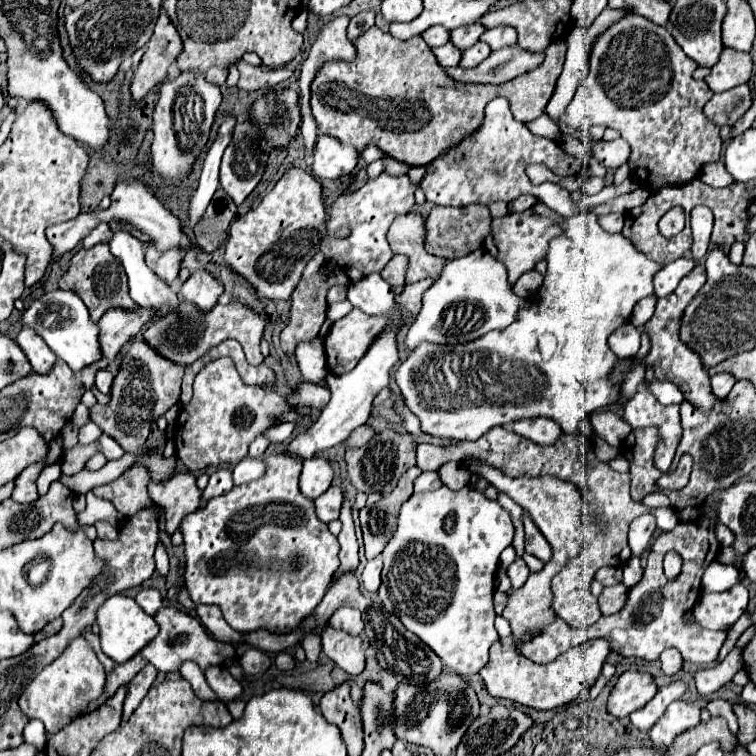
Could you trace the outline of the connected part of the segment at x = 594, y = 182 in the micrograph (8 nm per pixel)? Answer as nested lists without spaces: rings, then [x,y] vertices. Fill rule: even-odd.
[[[589,177],[589,179],[585,181],[585,185],[583,185],[583,191],[585,191],[585,195],[589,197],[589,195],[599,193],[599,191],[603,189],[603,185],[605,185],[605,179],[599,179],[599,177]]]

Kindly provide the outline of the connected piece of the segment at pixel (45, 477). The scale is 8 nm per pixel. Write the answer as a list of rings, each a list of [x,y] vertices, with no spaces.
[[[59,463],[45,467],[43,471],[41,471],[39,475],[39,483],[37,483],[39,493],[45,495],[47,489],[49,489],[49,485],[51,485],[53,481],[59,481],[59,479],[61,479],[61,467],[59,467]]]

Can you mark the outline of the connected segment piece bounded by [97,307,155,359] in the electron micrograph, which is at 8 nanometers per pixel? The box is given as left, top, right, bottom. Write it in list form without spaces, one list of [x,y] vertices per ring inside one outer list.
[[[113,307],[107,309],[105,315],[99,319],[99,343],[103,347],[103,355],[107,359],[115,359],[119,355],[121,347],[127,345],[133,337],[139,335],[139,331],[155,317],[153,309],[139,307],[139,309],[121,309]]]

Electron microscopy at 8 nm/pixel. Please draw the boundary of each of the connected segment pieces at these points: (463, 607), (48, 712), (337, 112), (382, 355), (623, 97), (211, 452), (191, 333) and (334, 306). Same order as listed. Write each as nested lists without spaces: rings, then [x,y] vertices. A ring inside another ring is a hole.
[[[443,485],[437,491],[413,493],[401,505],[397,531],[381,553],[383,573],[377,595],[381,595],[379,599],[385,611],[397,615],[409,631],[413,631],[427,647],[431,647],[433,653],[437,653],[445,667],[463,677],[479,673],[479,669],[487,663],[491,643],[499,639],[493,627],[493,581],[499,567],[499,555],[505,547],[511,545],[511,539],[511,517],[497,501],[483,499],[483,493],[471,485],[459,491],[451,491]]]
[[[77,637],[63,653],[59,659],[55,659],[51,665],[45,667],[43,673],[39,673],[31,687],[19,697],[19,707],[29,719],[39,719],[45,725],[45,731],[53,735],[71,719],[83,711],[91,701],[95,701],[105,687],[105,669],[99,663],[93,647],[83,639]]]
[[[371,27],[367,33],[359,35],[353,41],[357,57],[353,61],[329,61],[317,71],[311,83],[311,111],[317,121],[317,127],[323,135],[331,135],[343,145],[353,145],[357,151],[363,151],[365,145],[377,145],[387,157],[407,163],[411,167],[423,167],[441,157],[451,147],[459,145],[465,137],[473,135],[483,123],[483,109],[495,97],[505,97],[513,111],[513,117],[521,123],[533,121],[545,113],[545,105],[553,95],[555,83],[561,75],[565,61],[567,45],[565,41],[555,41],[547,47],[545,61],[529,75],[521,75],[503,85],[473,85],[453,81],[443,67],[439,67],[435,55],[417,35],[409,41],[399,41],[389,33],[383,33],[377,27]]]
[[[385,331],[373,343],[373,347],[367,351],[367,355],[359,361],[359,369],[353,369],[351,373],[345,373],[345,375],[331,375],[329,373],[325,377],[327,385],[331,385],[331,399],[329,399],[327,407],[321,411],[319,419],[307,429],[307,433],[297,435],[291,441],[287,453],[293,457],[299,457],[301,461],[311,459],[317,451],[325,451],[325,449],[331,449],[331,447],[343,443],[355,427],[365,425],[369,419],[373,397],[379,389],[389,385],[389,373],[397,365],[397,361],[399,361],[397,335],[395,335],[395,331]]]
[[[629,13],[595,39],[589,53],[589,71],[579,83],[573,101],[561,115],[561,121],[583,133],[589,131],[591,125],[617,129],[631,147],[631,175],[649,191],[687,183],[697,177],[703,165],[719,159],[723,145],[719,127],[703,113],[703,105],[711,99],[713,91],[705,85],[705,81],[693,79],[695,69],[697,63],[683,53],[665,27],[659,27],[641,15]]]
[[[215,359],[197,373],[193,383],[193,397],[179,411],[175,425],[177,459],[181,459],[189,471],[203,471],[223,463],[239,463],[247,455],[251,441],[267,431],[269,423],[273,423],[279,413],[289,409],[291,407],[287,401],[275,391],[245,385],[239,379],[231,359]]]
[[[179,299],[179,307],[175,311],[169,311],[167,315],[155,319],[143,333],[141,339],[149,343],[161,357],[177,363],[177,365],[191,365],[197,361],[203,353],[207,353],[211,347],[219,345],[225,339],[235,339],[241,343],[247,363],[249,365],[261,365],[261,339],[265,331],[265,319],[255,313],[253,309],[241,305],[241,303],[229,303],[221,305],[217,303],[211,311],[201,311],[193,303]]]
[[[347,299],[341,301],[341,303],[329,303],[329,307],[327,307],[327,319],[337,321],[337,319],[345,317],[351,309],[353,309],[353,307],[351,307],[351,303],[349,303]]]

